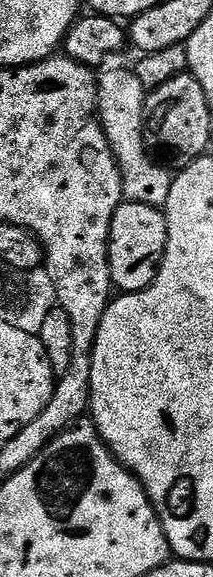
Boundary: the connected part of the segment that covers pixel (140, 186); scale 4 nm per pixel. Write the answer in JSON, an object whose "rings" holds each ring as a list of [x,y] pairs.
{"rings":[[[107,69],[105,71],[107,74],[101,75],[100,78],[98,116],[122,173],[122,193],[125,201],[165,207],[172,174],[167,167],[155,161],[150,151],[146,149],[144,112],[148,91],[140,84],[133,69],[109,70]]]}

